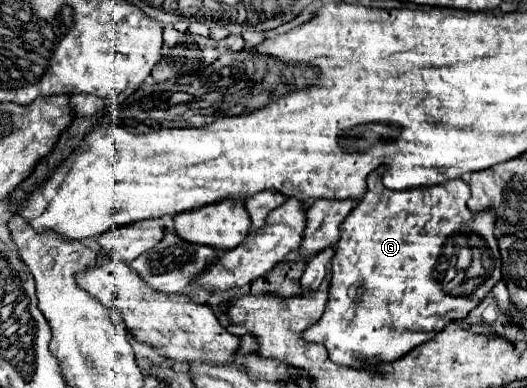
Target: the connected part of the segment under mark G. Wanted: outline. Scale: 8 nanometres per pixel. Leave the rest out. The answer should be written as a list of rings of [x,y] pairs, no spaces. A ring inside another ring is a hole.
[[[379,167],[375,169],[369,179],[367,179],[367,191],[363,195],[363,199],[359,201],[359,205],[355,205],[355,209],[347,215],[347,219],[341,223],[341,237],[339,237],[339,243],[337,243],[337,251],[333,255],[333,261],[331,261],[331,289],[329,289],[329,301],[327,301],[327,309],[323,313],[323,317],[311,325],[311,329],[305,329],[303,331],[303,339],[305,341],[315,341],[315,343],[323,343],[329,351],[329,357],[331,361],[335,361],[337,365],[349,365],[349,367],[357,367],[359,363],[379,363],[379,361],[393,361],[393,359],[399,359],[403,357],[405,353],[411,351],[411,347],[415,345],[421,345],[425,341],[429,341],[431,337],[399,337],[401,331],[413,331],[413,333],[437,333],[439,329],[443,329],[445,325],[449,325],[451,321],[455,319],[463,319],[467,317],[467,313],[471,309],[475,309],[485,297],[487,293],[491,293],[491,289],[495,287],[497,281],[501,281],[501,273],[497,271],[501,267],[501,259],[499,259],[499,253],[497,253],[497,243],[495,243],[495,237],[493,237],[493,229],[495,229],[495,213],[491,209],[483,209],[483,211],[477,211],[477,213],[471,213],[471,209],[467,209],[467,197],[469,197],[469,185],[463,181],[463,179],[453,179],[453,181],[447,181],[443,185],[429,185],[429,187],[413,187],[413,189],[405,189],[405,191],[391,191],[387,189],[383,183],[381,183],[381,177],[383,177],[383,171],[385,167]],[[457,233],[477,233],[481,235],[485,241],[487,241],[487,247],[493,251],[493,257],[497,261],[497,265],[493,265],[493,277],[483,277],[483,281],[473,281],[473,283],[465,283],[467,279],[467,271],[463,271],[463,279],[459,279],[459,269],[455,267],[457,263],[457,257],[453,255],[451,251],[451,237],[457,235]]]

